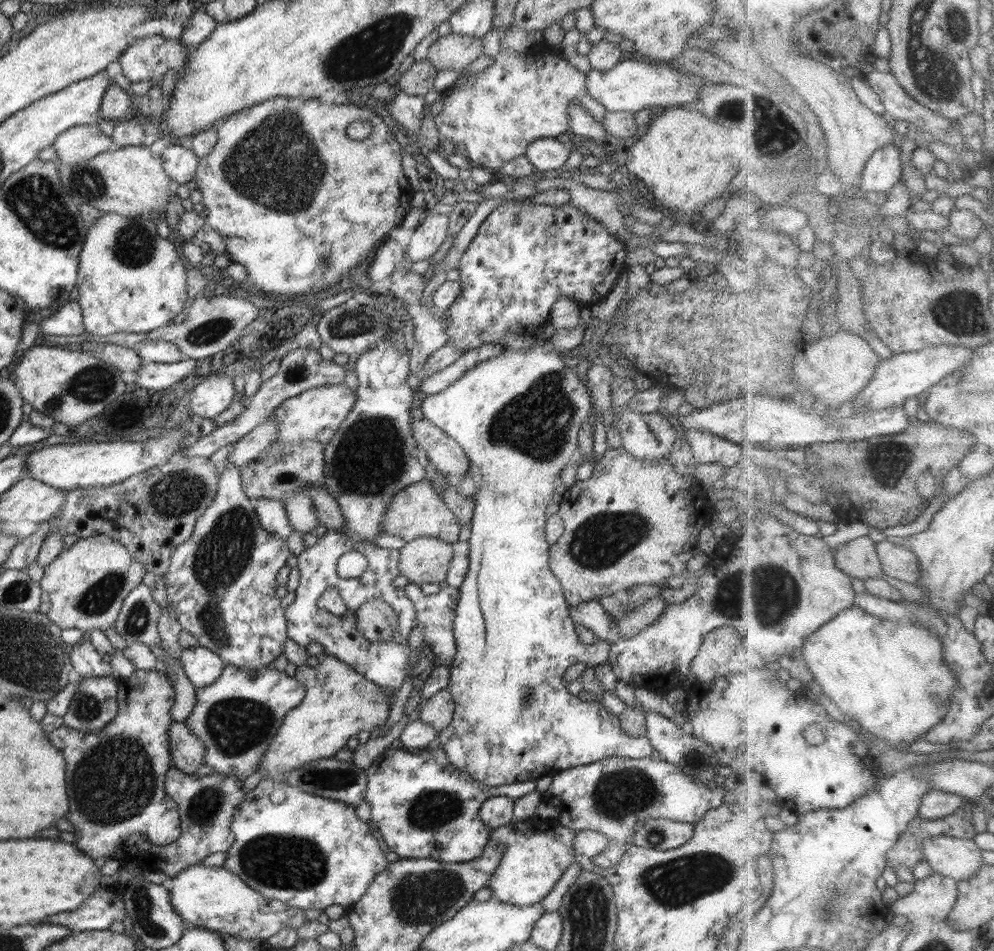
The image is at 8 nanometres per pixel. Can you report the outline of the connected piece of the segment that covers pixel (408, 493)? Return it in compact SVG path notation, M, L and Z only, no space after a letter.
M422 480L408 485L392 497L391 503L387 504L382 531L403 538L406 542L420 537L432 537L452 545L454 542L458 542L460 528L458 518L448 508L444 499L440 498L438 489L434 488L434 485L428 480Z

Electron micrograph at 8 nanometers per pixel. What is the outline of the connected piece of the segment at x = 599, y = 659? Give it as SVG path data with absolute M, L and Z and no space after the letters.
M538 337L538 345L521 351L510 347L499 348L492 353L490 359L481 362L476 367L466 372L458 381L446 388L443 392L434 395L420 397L416 412L418 416L427 419L443 430L449 438L452 438L465 451L468 459L476 466L477 490L475 496L475 509L472 516L472 532L468 540L470 545L469 567L464 582L459 586L459 595L455 606L453 620L455 643L457 651L452 665L449 668L448 690L451 692L454 704L452 722L439 731L439 746L444 749L448 760L458 770L469 774L477 781L488 786L502 786L515 782L537 781L541 776L552 776L561 770L568 770L575 766L589 765L603 758L617 756L620 758L646 758L651 757L654 747L650 744L646 735L634 738L622 727L619 716L608 711L600 702L581 700L578 695L570 693L567 682L564 682L564 674L568 668L578 662L586 662L590 666L605 664L609 657L609 642L605 640L595 641L592 645L586 645L578 641L578 634L574 629L574 622L570 618L571 605L566 602L560 581L552 574L549 567L549 550L552 545L547 541L546 530L546 507L552 504L550 501L554 492L554 480L560 477L560 472L570 465L578 454L578 432L588 415L592 415L592 400L578 377L576 367L564 365L560 351L551 345L548 339Z

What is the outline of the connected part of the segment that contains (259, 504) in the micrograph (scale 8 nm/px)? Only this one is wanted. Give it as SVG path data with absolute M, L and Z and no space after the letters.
M262 497L253 499L253 504L263 530L287 540L293 529L290 527L284 503L280 500Z

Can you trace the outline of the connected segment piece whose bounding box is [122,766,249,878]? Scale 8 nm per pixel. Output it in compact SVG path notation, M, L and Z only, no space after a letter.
M174 766L170 767L165 778L165 791L179 805L180 836L173 843L158 846L150 843L144 834L133 834L125 839L122 846L125 855L138 862L142 870L159 871L174 878L186 868L200 864L211 854L228 853L234 842L232 814L249 793L242 791L241 785L242 780L239 778L225 777L214 772L200 778L196 774L191 775Z

